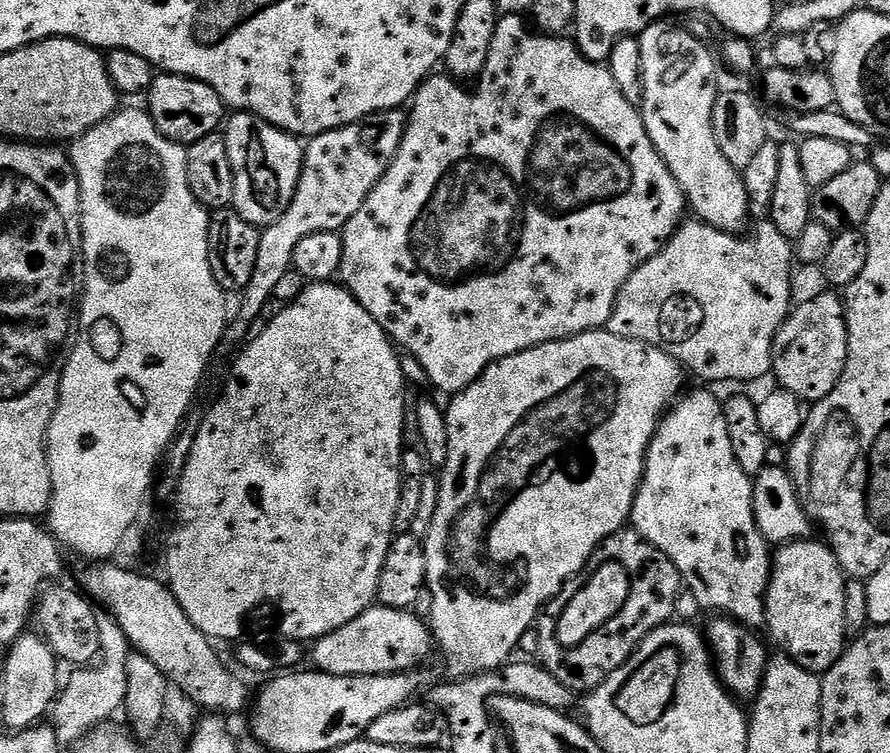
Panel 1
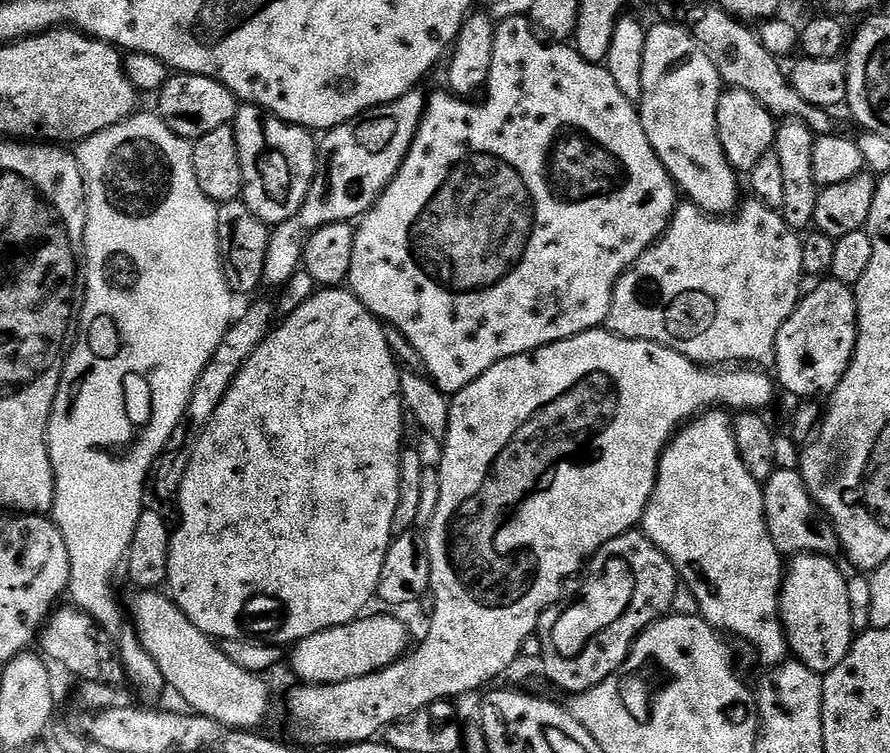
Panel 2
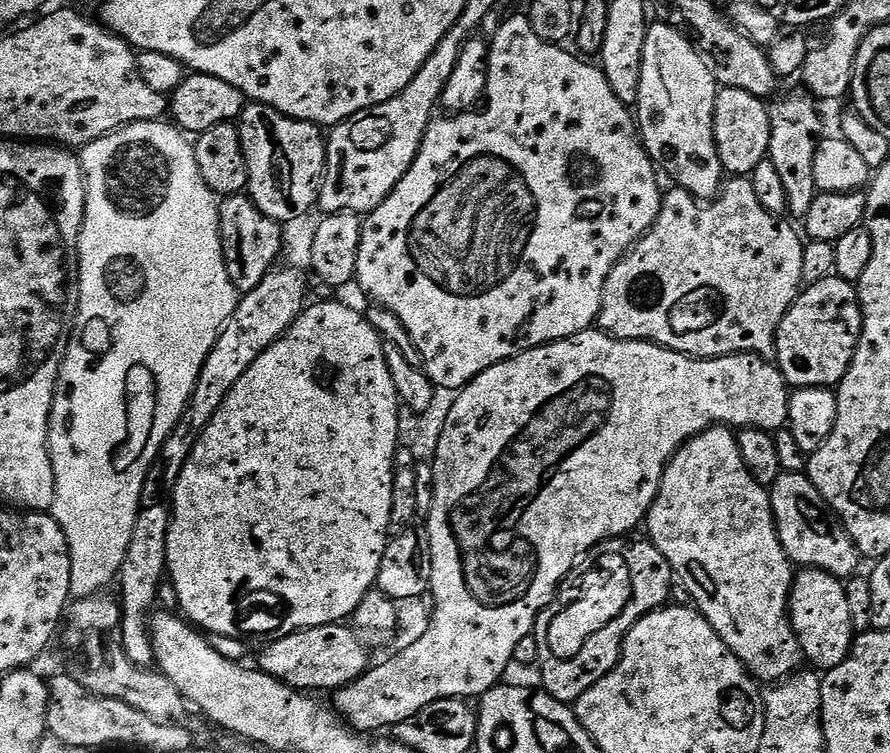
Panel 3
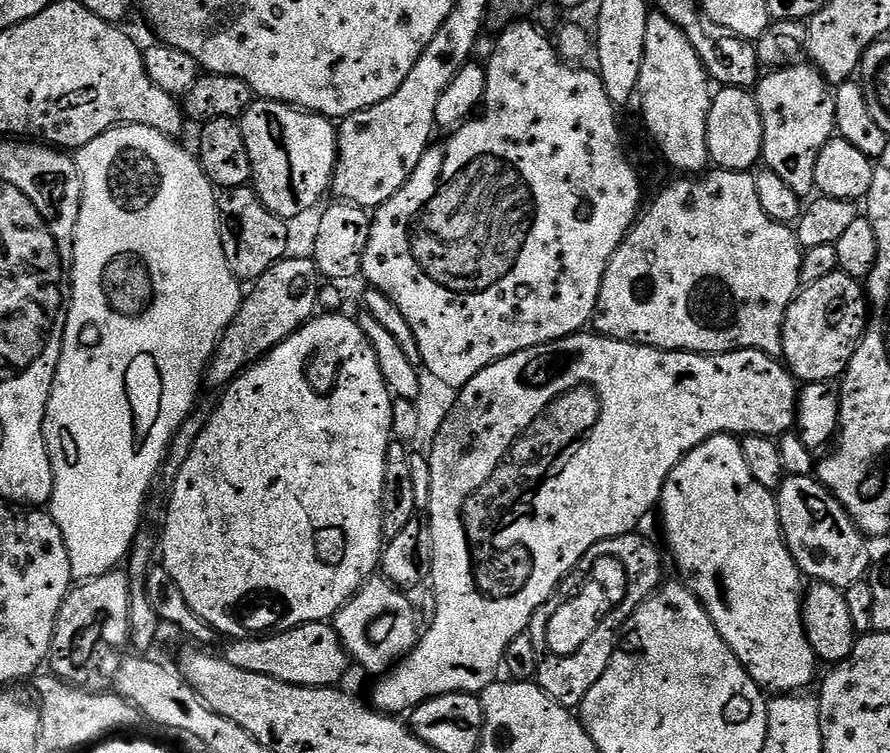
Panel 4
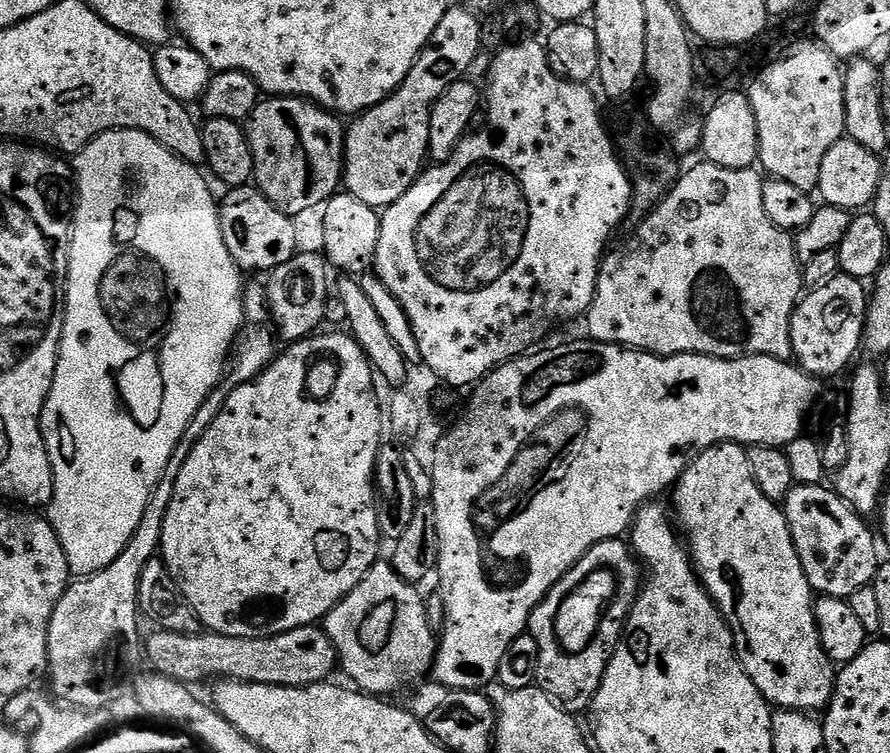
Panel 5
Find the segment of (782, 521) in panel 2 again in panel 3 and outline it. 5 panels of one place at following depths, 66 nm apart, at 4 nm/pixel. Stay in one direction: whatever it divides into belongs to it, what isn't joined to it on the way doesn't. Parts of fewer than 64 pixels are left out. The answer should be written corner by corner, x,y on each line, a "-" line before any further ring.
781,471
779,478
772,484
770,495
778,538
793,565
820,568
841,578
851,578
861,571
862,557
846,526
838,514
828,507
826,498
822,498
814,482
810,482
804,472

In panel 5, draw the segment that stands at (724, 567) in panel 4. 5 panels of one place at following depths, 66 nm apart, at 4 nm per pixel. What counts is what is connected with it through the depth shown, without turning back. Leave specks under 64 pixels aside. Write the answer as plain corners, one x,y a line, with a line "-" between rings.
730,443
716,444
712,448
707,448
705,452
698,454
698,458
694,458
691,464
684,469
674,485
675,492
676,512
674,508
674,516
686,537
686,547
691,555
696,575
700,577
700,582
716,604
716,609
721,612
724,620
728,623
728,628
732,631
732,637
736,643
736,652
740,655
742,666
746,670
746,674
750,674
754,686
758,686
758,690
764,695
764,699
768,701
769,705
780,710
816,714
827,709
836,689
838,668
837,665
833,664
822,646
822,638
816,621
816,600
810,582
806,578
806,570
802,570
802,562
798,558
798,550
794,546
794,538
790,534
788,519
784,517
784,509
777,501
766,498
766,494
762,494
762,490
758,490
758,482
754,482
754,474
750,470
748,448
743,444

